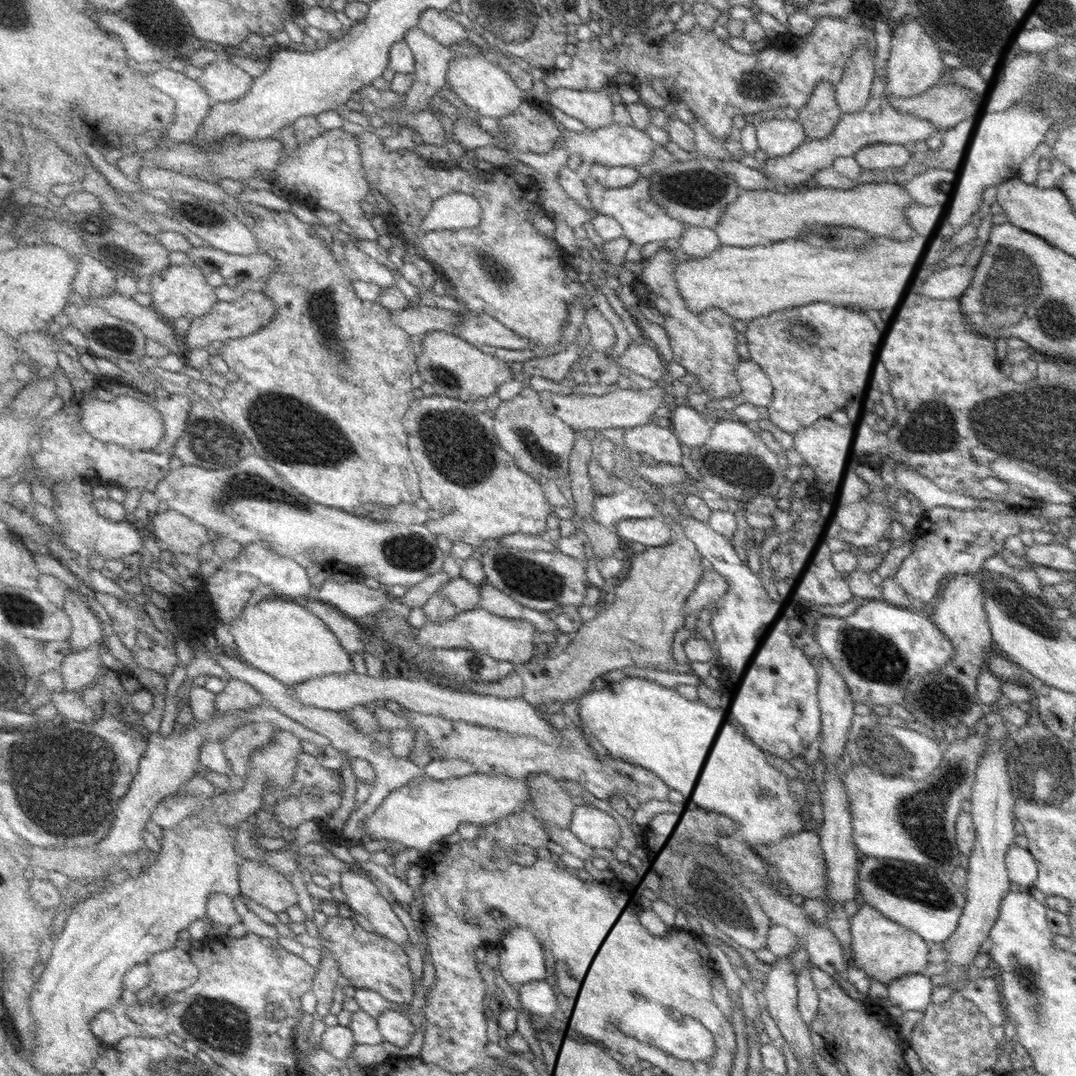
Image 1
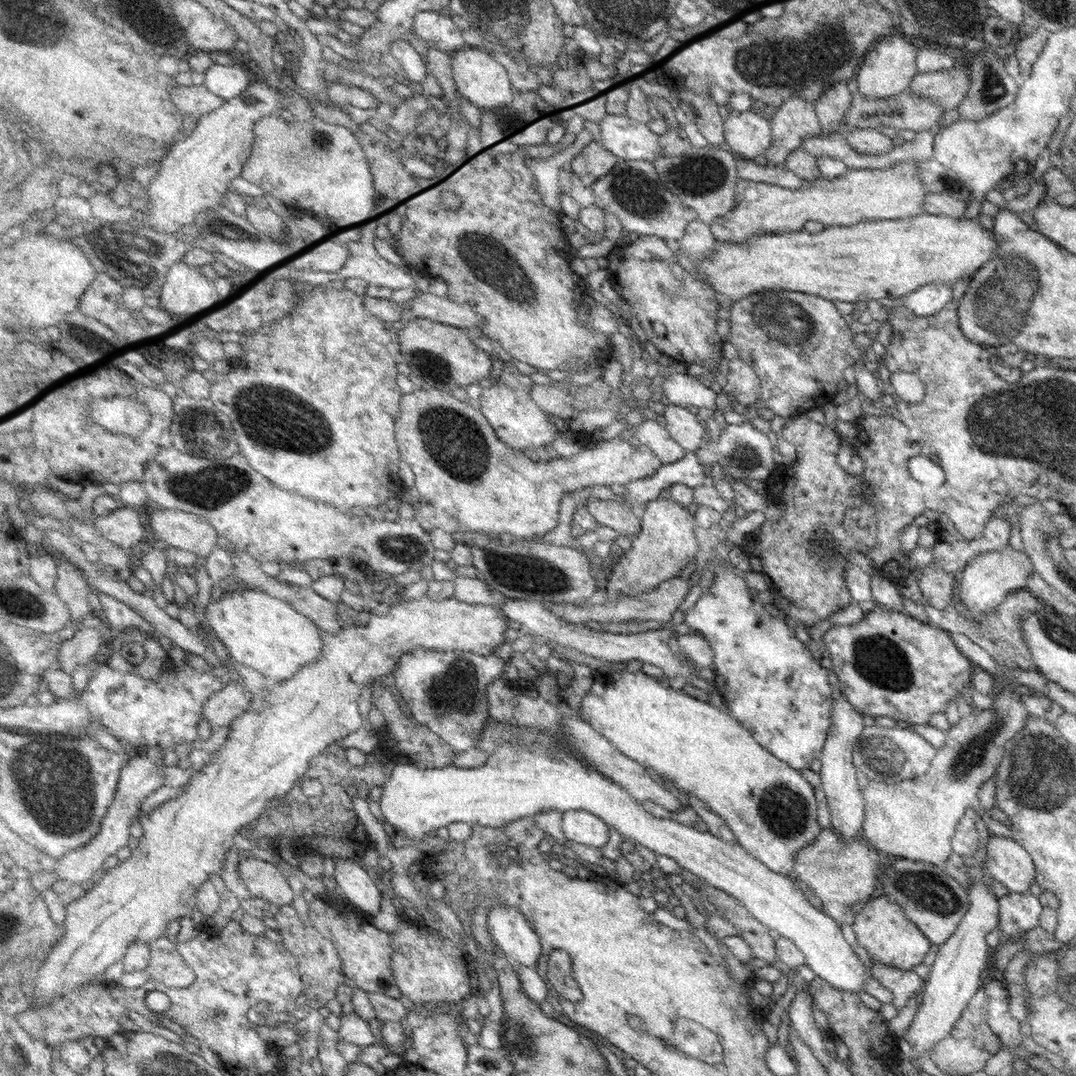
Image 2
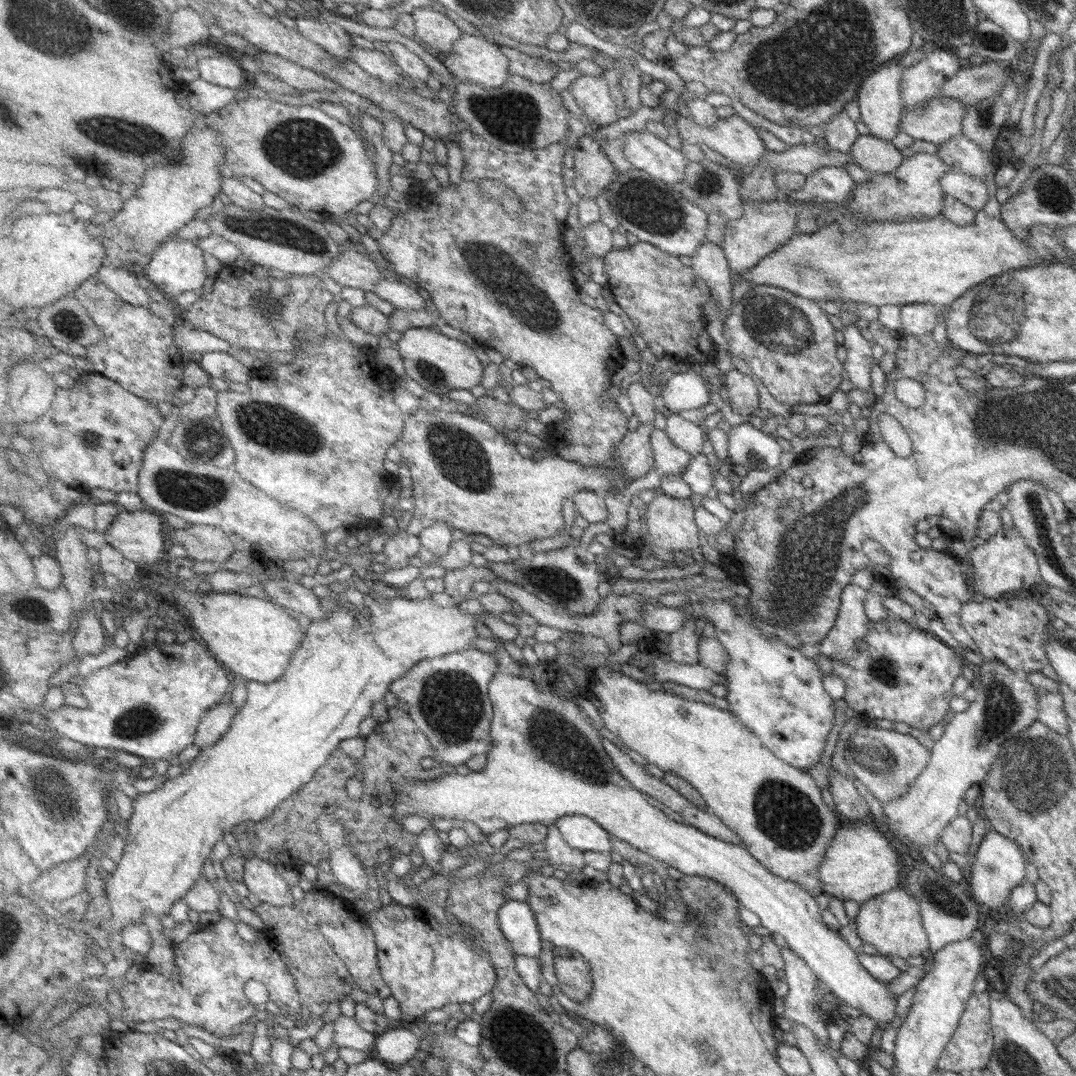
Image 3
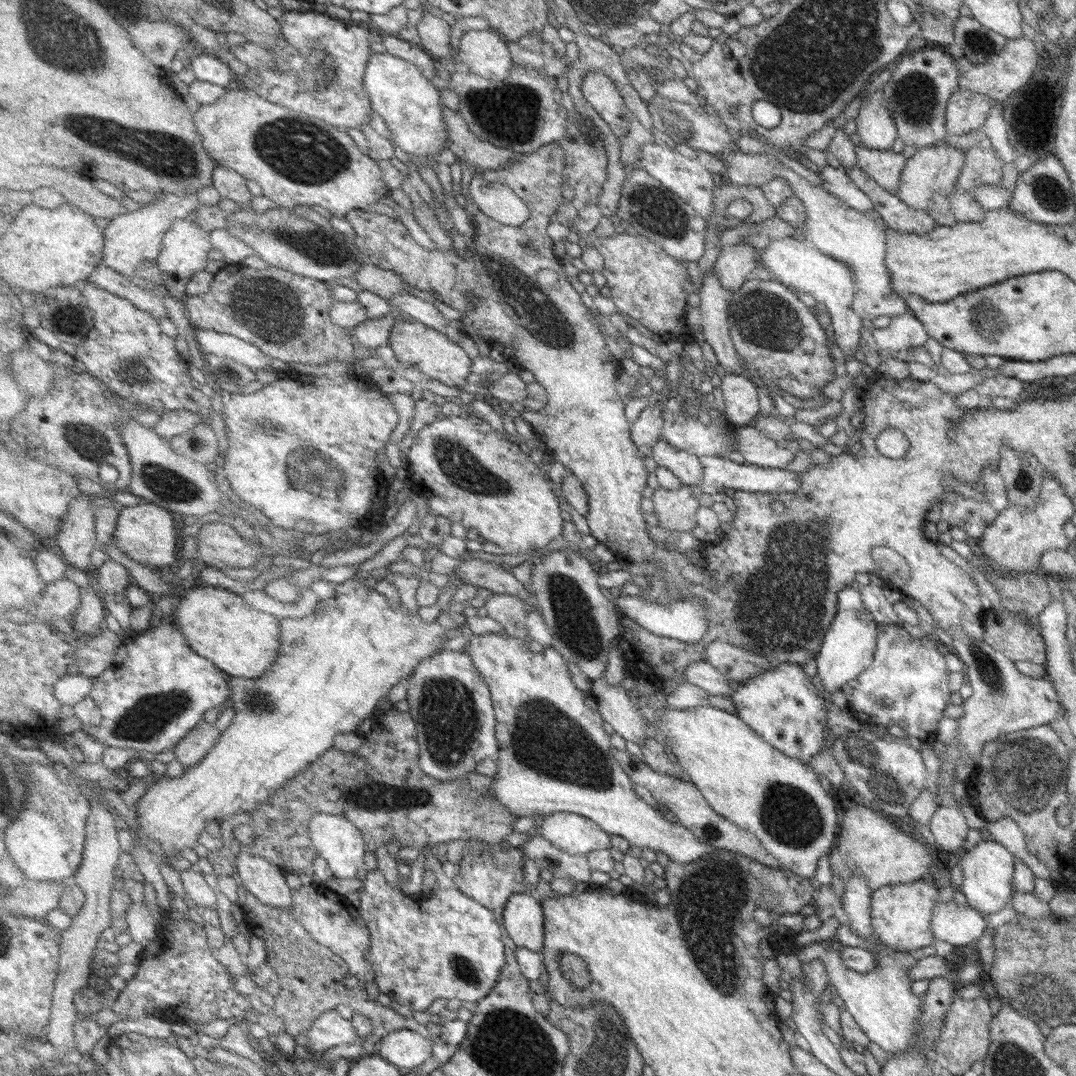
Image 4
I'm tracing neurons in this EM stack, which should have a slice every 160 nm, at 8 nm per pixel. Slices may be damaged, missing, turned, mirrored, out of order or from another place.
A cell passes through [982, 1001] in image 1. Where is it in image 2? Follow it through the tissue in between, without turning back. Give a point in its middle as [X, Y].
[1006, 1028]

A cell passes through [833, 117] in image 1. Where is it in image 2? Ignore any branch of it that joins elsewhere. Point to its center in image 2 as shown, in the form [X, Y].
[798, 120]

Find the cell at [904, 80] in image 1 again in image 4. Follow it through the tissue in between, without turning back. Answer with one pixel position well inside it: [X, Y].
[875, 128]

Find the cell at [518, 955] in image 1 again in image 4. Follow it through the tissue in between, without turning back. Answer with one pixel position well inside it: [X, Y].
[524, 917]

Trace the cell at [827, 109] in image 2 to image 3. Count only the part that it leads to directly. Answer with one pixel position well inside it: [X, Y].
[841, 133]

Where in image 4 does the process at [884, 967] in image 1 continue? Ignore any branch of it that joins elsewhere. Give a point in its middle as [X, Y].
[902, 914]

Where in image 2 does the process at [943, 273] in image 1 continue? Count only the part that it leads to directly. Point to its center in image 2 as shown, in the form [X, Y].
[926, 301]

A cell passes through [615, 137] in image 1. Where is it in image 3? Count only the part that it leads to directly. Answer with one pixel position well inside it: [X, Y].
[644, 151]

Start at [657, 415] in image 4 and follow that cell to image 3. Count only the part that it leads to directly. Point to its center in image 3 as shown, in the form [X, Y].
[464, 473]

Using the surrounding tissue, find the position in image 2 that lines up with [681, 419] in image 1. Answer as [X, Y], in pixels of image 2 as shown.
[673, 412]

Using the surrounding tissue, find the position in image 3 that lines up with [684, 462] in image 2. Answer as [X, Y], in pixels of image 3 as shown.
[686, 466]

